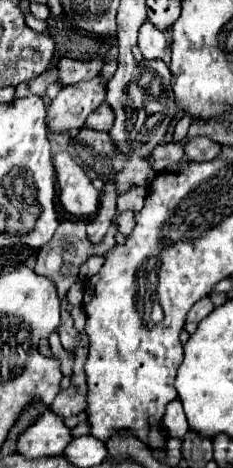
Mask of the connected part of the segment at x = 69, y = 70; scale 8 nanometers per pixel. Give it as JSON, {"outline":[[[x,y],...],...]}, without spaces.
{"outline":[[[102,55],[96,57],[96,59],[92,59],[92,61],[88,61],[88,63],[62,57],[58,62],[58,65],[60,65],[60,67],[58,67],[60,75],[58,75],[56,83],[58,83],[60,87],[66,87],[66,85],[80,83],[80,81],[90,81],[92,77],[96,77],[96,75],[100,73],[102,63],[104,63],[104,61],[102,61]]]}

